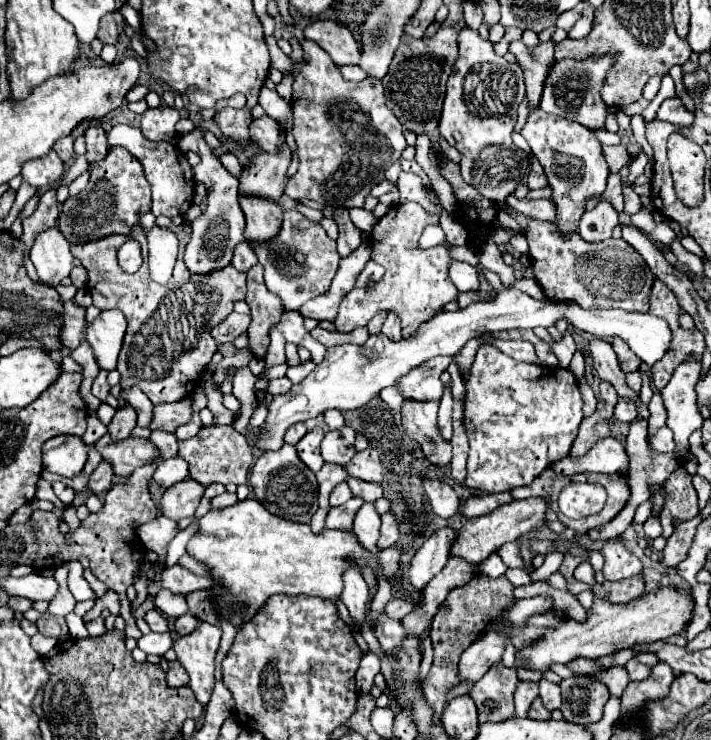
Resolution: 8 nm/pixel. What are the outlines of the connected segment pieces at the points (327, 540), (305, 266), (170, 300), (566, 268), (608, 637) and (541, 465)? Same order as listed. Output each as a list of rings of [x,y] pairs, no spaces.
[[[248,498],[224,512],[208,512],[202,516],[200,532],[188,542],[188,554],[210,566],[212,578],[224,582],[226,592],[216,600],[220,604],[220,618],[230,620],[240,628],[272,594],[338,598],[344,588],[342,576],[352,564],[360,570],[372,568],[374,576],[382,570],[384,578],[390,584],[396,584],[402,552],[392,546],[372,554],[352,532],[324,528],[320,534],[314,534],[308,524],[272,516],[258,500]]]
[[[298,210],[284,212],[282,230],[272,242],[252,244],[252,248],[256,250],[260,264],[264,264],[266,286],[282,298],[286,310],[298,310],[304,302],[324,294],[330,288],[340,262],[336,242],[326,236],[322,226],[312,224]]]
[[[166,218],[158,220],[162,220],[162,226],[178,234],[176,266],[166,286],[158,286],[148,274],[148,242],[140,224],[136,224],[130,234],[130,238],[140,244],[144,258],[142,268],[134,274],[126,274],[116,258],[126,236],[106,236],[96,242],[72,246],[72,254],[82,260],[82,266],[88,270],[88,290],[94,306],[100,310],[116,308],[128,320],[124,346],[118,358],[118,372],[122,376],[120,386],[124,390],[138,386],[154,404],[166,402],[168,394],[178,394],[180,400],[194,392],[208,362],[216,354],[216,340],[210,334],[210,326],[220,324],[232,312],[234,302],[244,300],[246,296],[246,272],[236,272],[232,264],[220,268],[220,272],[208,272],[208,276],[188,272],[183,254],[190,236],[190,224],[184,222],[174,226]]]
[[[530,220],[526,228],[534,278],[542,286],[548,300],[574,300],[582,308],[618,308],[626,312],[648,312],[648,296],[654,276],[644,258],[626,242],[608,238],[600,244],[588,244],[580,234],[562,236],[548,222]]]
[[[662,588],[658,592],[644,594],[628,604],[610,604],[594,598],[594,606],[588,612],[588,620],[584,624],[568,620],[554,630],[546,630],[540,642],[530,648],[522,648],[518,654],[530,662],[532,670],[542,668],[542,672],[554,662],[566,664],[578,656],[602,658],[614,650],[630,648],[636,642],[652,644],[658,640],[666,640],[672,634],[678,634],[684,624],[692,620],[692,606],[694,600],[690,598],[690,594],[678,592],[676,588]]]
[[[478,348],[468,376],[464,376],[464,426],[470,438],[468,476],[464,484],[480,492],[506,492],[530,484],[544,468],[568,456],[570,446],[578,434],[582,414],[582,394],[574,374],[568,368],[542,366],[518,362],[498,348]]]

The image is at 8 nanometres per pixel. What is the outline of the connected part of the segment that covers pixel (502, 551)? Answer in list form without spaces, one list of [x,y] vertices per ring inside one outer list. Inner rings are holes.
[[[509,542],[502,545],[497,553],[508,568],[523,567],[520,550],[516,542]]]

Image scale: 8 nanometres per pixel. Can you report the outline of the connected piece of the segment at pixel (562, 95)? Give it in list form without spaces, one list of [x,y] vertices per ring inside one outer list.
[[[610,50],[604,56],[592,56],[588,60],[574,60],[574,58],[554,60],[554,64],[544,80],[540,108],[548,114],[556,114],[556,116],[574,120],[586,128],[604,128],[608,110],[600,96],[600,88],[604,86],[604,76],[606,76],[608,68],[612,68],[612,58],[614,58],[614,52]]]

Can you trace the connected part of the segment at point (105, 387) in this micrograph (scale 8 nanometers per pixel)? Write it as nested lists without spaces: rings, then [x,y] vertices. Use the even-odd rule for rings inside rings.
[[[100,370],[100,374],[96,376],[96,380],[94,380],[94,384],[92,384],[91,392],[100,400],[100,402],[104,402],[106,400],[106,396],[110,394],[110,386],[107,380],[108,372],[106,370]]]

